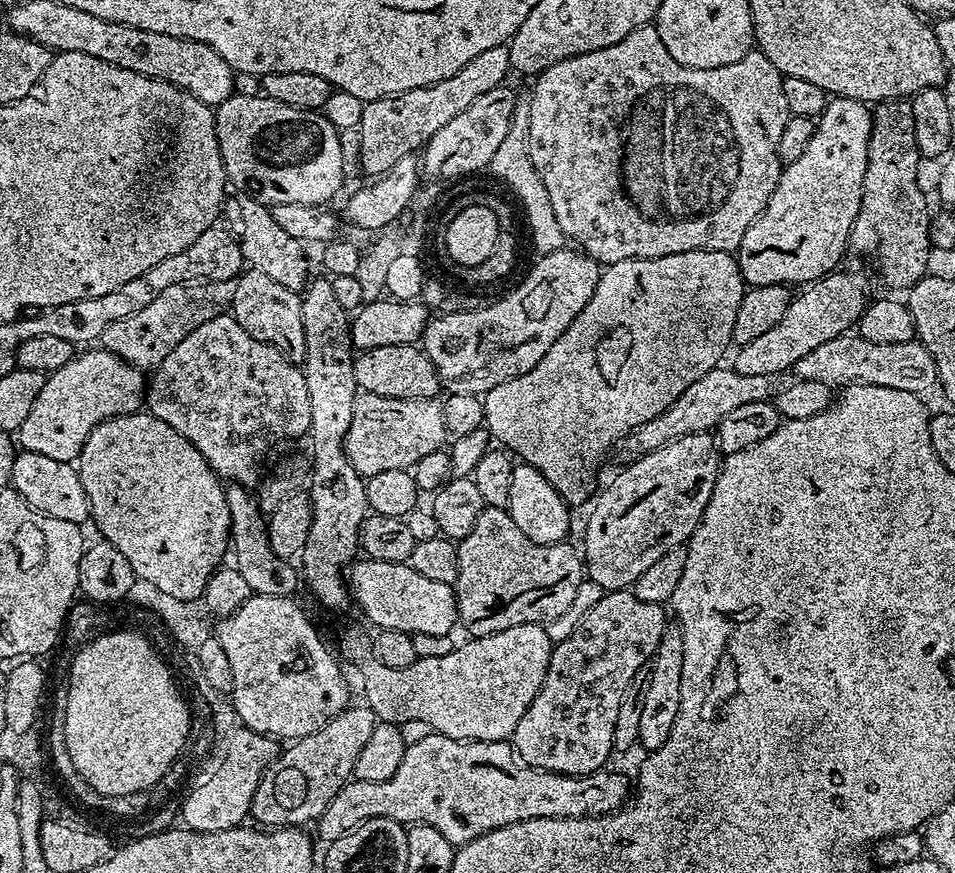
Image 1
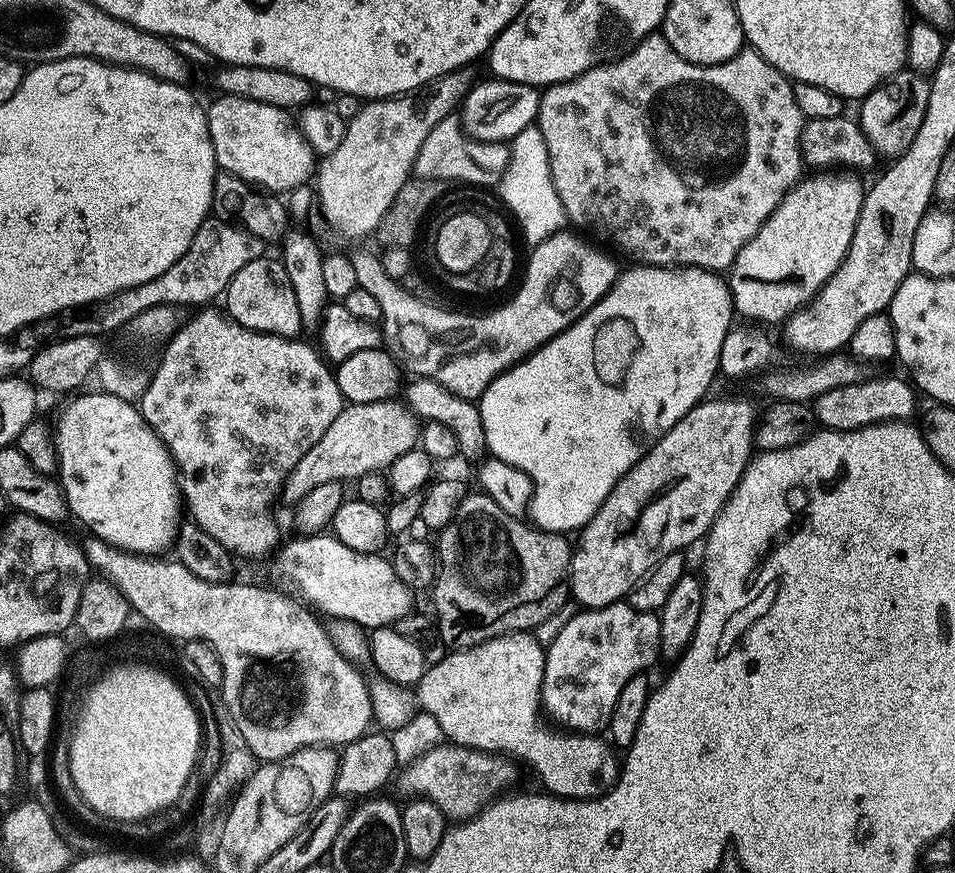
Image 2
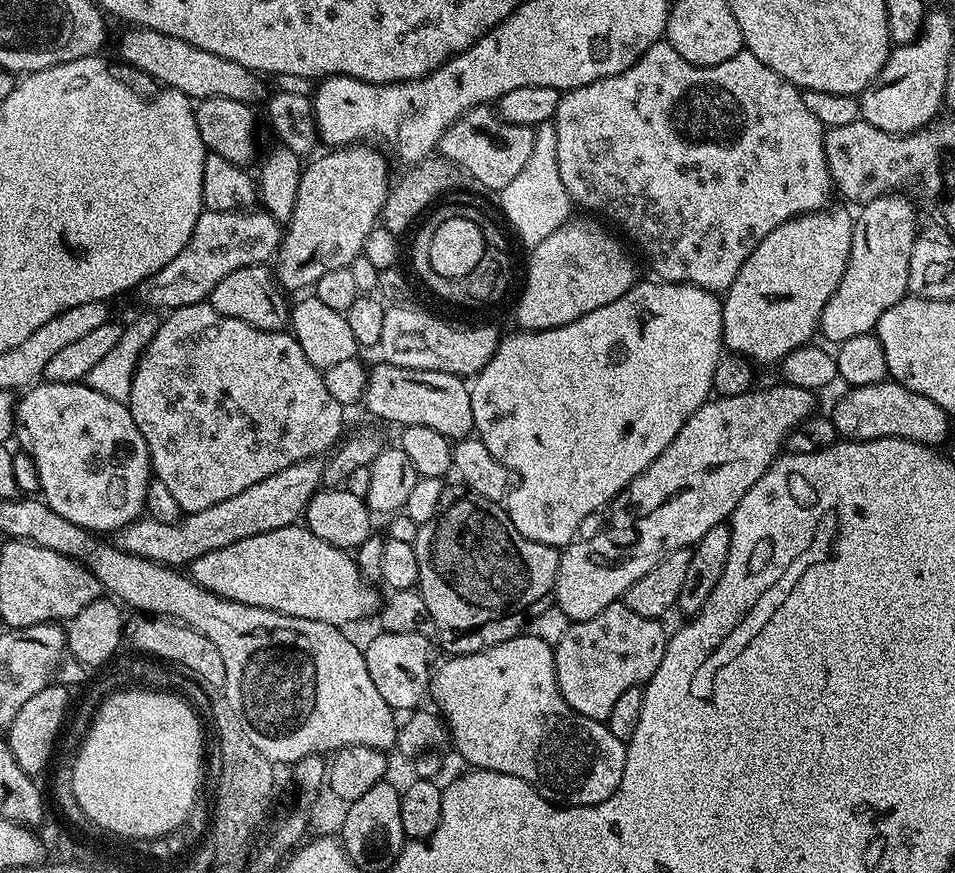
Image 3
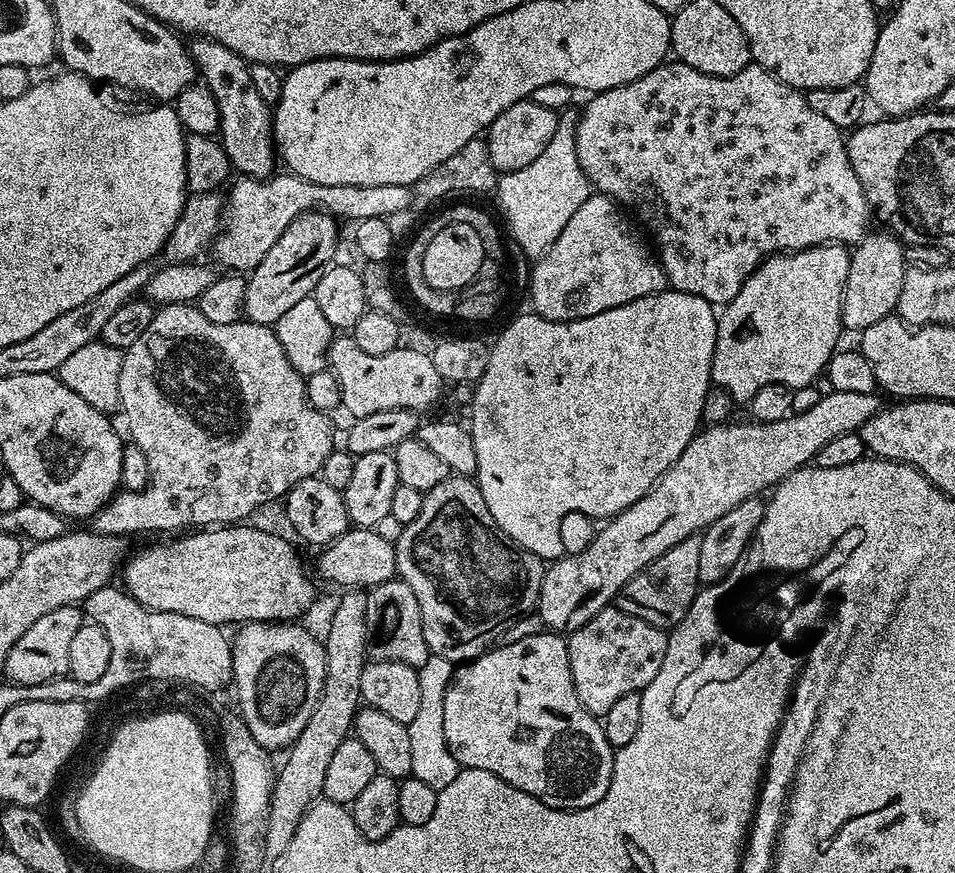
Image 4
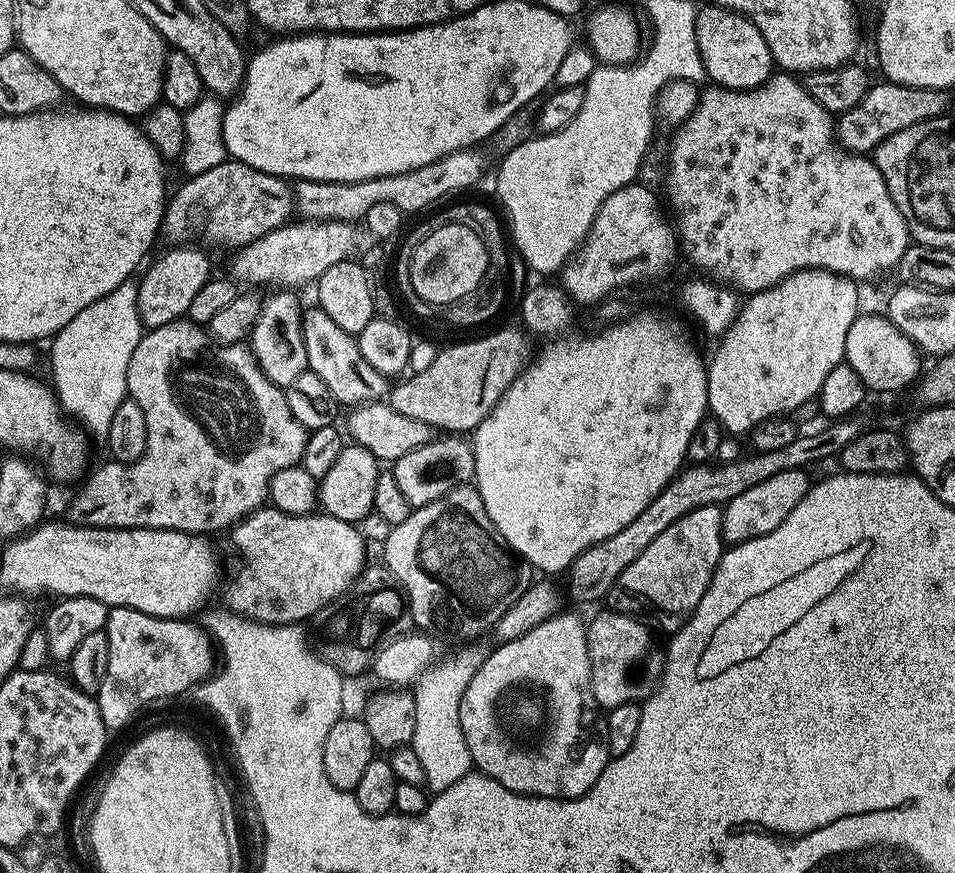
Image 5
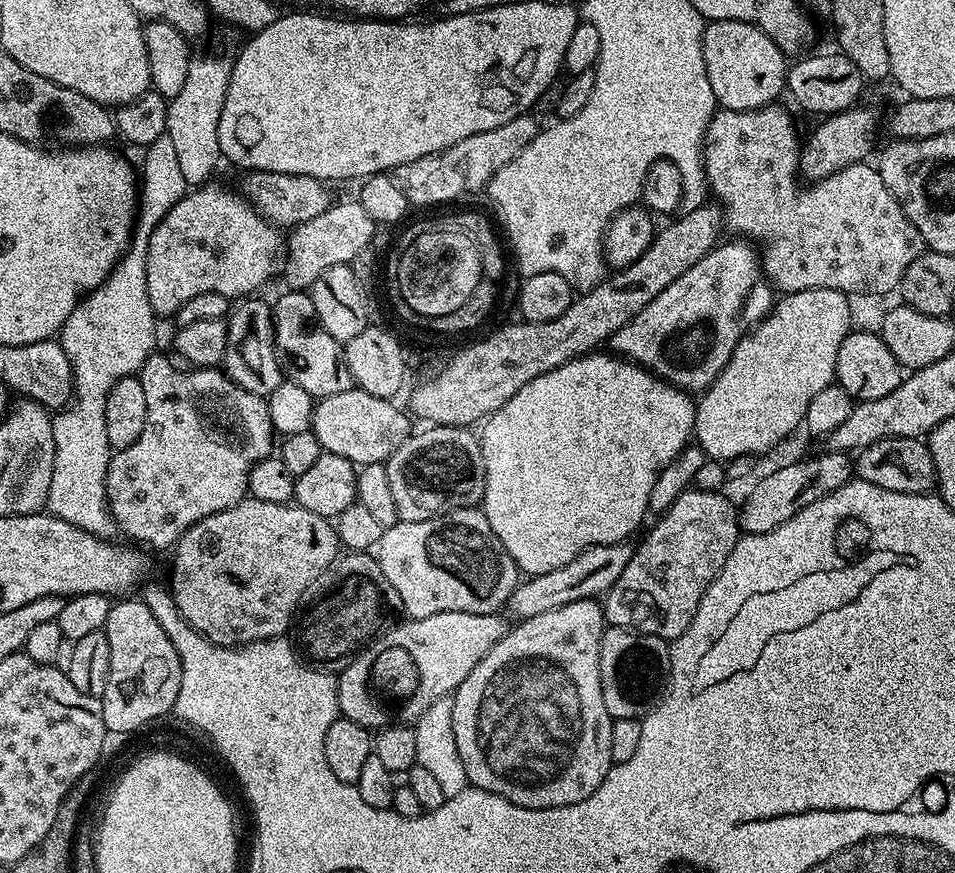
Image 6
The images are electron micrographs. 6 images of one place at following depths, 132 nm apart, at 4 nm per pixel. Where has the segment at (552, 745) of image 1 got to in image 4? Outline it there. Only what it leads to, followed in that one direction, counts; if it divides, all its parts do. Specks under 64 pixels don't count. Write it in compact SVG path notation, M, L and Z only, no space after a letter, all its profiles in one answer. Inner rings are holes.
M609 606L574 630L567 641L574 690L578 690L584 709L602 718L618 698L641 693L646 685L654 682L654 674L662 667L662 658L666 658L668 636L665 629L656 628L634 614L626 614L621 608Z

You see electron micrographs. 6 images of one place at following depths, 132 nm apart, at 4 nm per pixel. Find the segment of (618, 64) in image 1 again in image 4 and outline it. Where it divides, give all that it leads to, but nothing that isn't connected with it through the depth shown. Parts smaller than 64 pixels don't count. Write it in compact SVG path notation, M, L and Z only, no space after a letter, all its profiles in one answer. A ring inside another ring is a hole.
M665 62L650 70L650 74L642 74L642 78L595 93L589 100L592 101L585 106L584 113L579 113L576 122L576 153L582 170L589 185L599 195L615 200L641 225L644 223L648 227L647 235L656 239L654 248L667 276L667 283L677 292L694 294L698 298L706 298L706 302L714 306L723 306L735 298L748 275L769 256L781 252L800 252L803 248L833 242L855 246L869 231L870 209L862 182L858 182L858 174L854 174L854 166L850 166L845 133L834 126L834 122L818 114L818 110L810 107L808 97L801 89L784 84L755 62L749 63L747 68L733 76L711 76L679 62Z

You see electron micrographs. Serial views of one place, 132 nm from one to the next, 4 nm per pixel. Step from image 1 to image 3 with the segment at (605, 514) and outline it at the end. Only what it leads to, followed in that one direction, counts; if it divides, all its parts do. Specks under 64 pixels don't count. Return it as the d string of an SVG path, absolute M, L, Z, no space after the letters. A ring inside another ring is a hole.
M777 382L773 388L758 388L737 396L705 400L701 408L690 414L682 430L674 434L674 442L670 442L670 446L666 446L638 478L616 495L607 509L608 521L604 529L594 533L589 540L577 539L561 551L554 604L564 610L572 622L602 614L602 610L617 603L638 578L650 574L662 558L679 548L691 548L710 526L725 523L738 502L742 502L742 494L746 494L746 490L750 490L750 486L754 486L781 455L789 434L813 415L816 400L809 389L783 382Z

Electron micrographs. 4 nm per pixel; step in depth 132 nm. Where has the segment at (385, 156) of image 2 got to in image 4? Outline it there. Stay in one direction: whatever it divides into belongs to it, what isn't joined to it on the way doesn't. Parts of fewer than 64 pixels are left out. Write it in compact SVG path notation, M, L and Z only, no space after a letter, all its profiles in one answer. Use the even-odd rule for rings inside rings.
M313 210L302 213L298 218L294 218L294 222L290 222L290 226L286 226L282 238L278 238L278 242L274 242L274 246L270 246L270 250L266 250L266 258L262 258L262 262L258 262L258 266L253 268L247 277L242 309L247 323L275 326L278 318L282 318L282 314L286 314L286 310L291 310L297 302L302 302L302 298L315 293L318 278L322 278L322 274L326 274L326 270L334 260L332 255L336 252L336 224L338 225L337 217L323 210Z

